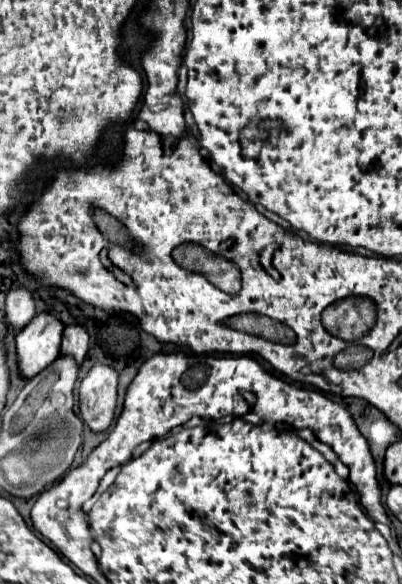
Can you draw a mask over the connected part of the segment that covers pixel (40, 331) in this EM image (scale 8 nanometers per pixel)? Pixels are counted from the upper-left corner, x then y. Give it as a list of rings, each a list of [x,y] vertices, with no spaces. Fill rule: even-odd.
[[[39,312],[19,334],[17,334],[17,356],[19,370],[25,378],[33,378],[37,372],[47,368],[57,356],[63,338],[63,322],[51,312]]]

